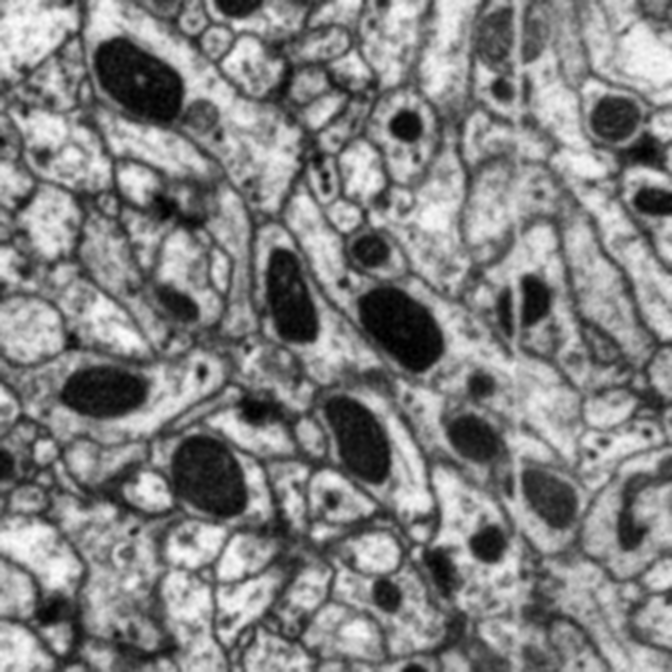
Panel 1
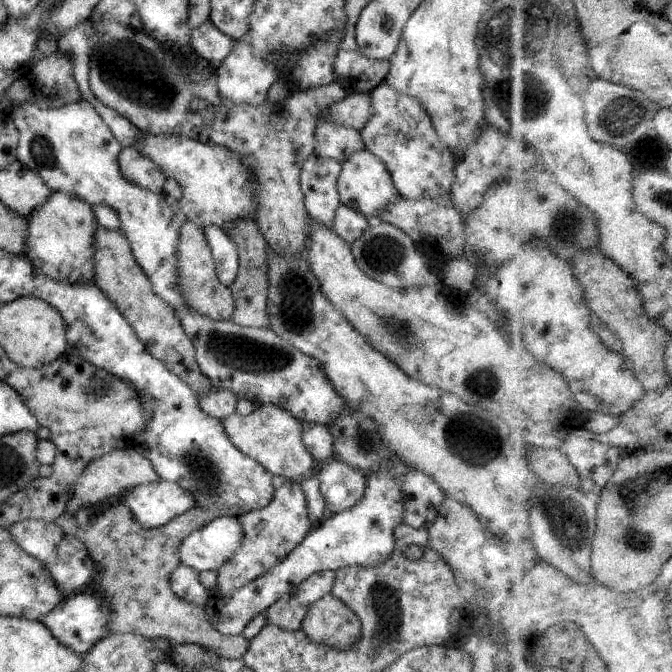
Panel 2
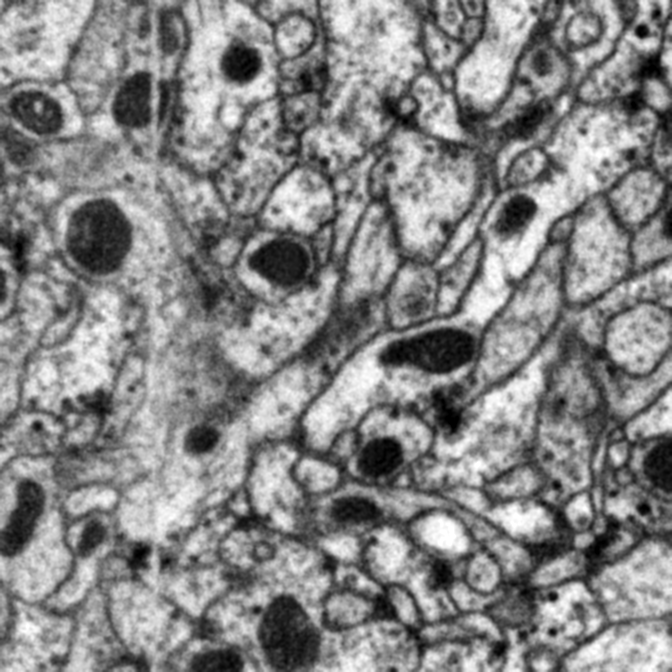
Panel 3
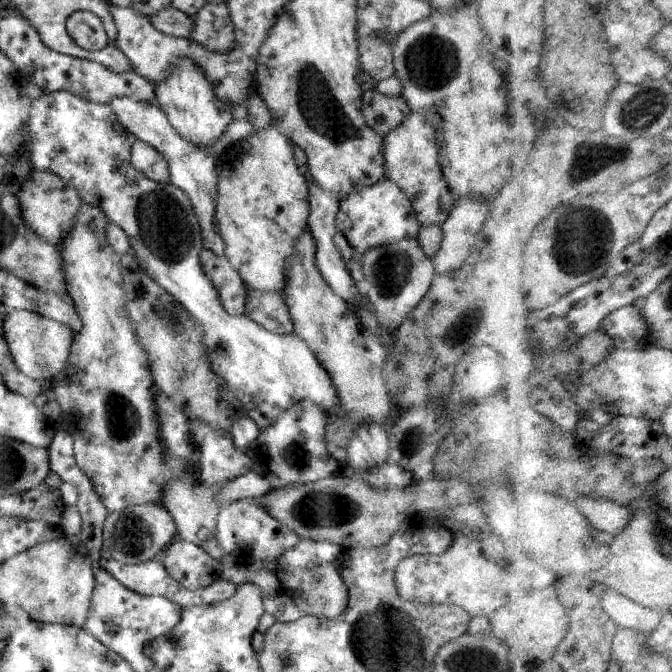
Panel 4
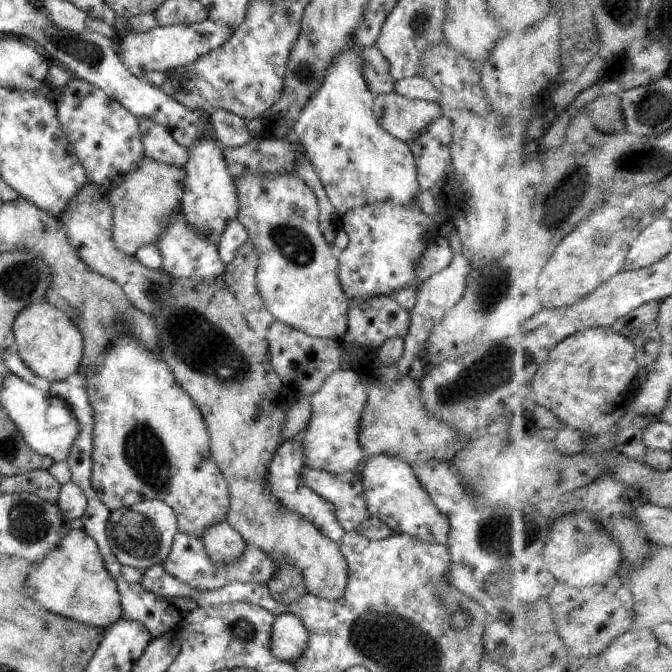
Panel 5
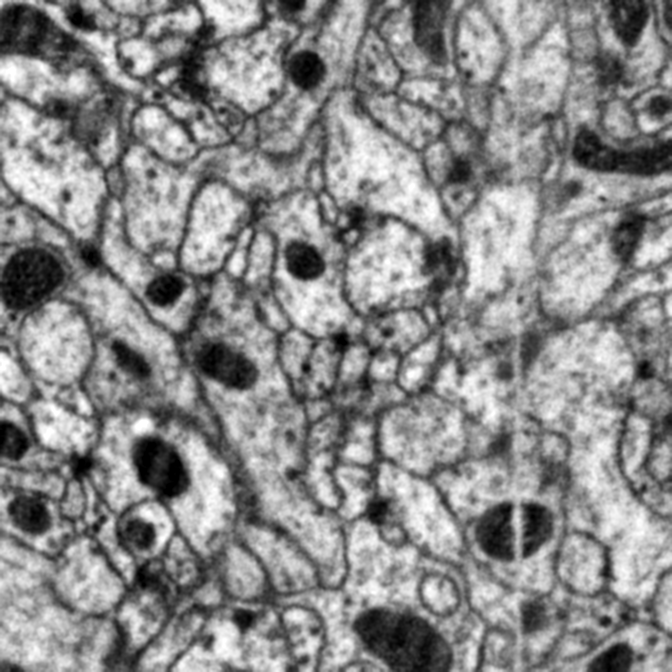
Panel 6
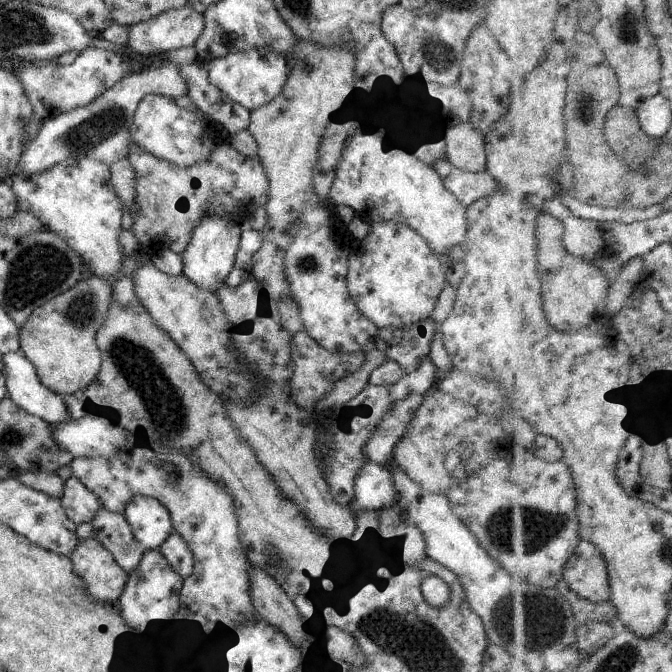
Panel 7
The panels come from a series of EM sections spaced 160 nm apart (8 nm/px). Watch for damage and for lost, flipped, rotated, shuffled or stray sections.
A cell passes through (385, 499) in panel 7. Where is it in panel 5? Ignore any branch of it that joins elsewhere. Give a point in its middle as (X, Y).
(345, 491)

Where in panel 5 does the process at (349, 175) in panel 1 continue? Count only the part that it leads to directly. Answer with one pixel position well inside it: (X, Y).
(385, 240)

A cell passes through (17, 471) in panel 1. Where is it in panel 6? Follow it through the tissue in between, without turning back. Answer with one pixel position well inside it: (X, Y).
(9, 436)

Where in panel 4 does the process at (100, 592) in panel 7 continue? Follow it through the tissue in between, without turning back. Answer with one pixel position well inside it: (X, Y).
(53, 583)

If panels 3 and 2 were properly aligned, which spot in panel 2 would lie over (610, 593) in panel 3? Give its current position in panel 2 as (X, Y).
(61, 593)

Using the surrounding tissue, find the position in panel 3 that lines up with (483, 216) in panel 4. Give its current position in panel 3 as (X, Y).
(188, 216)

